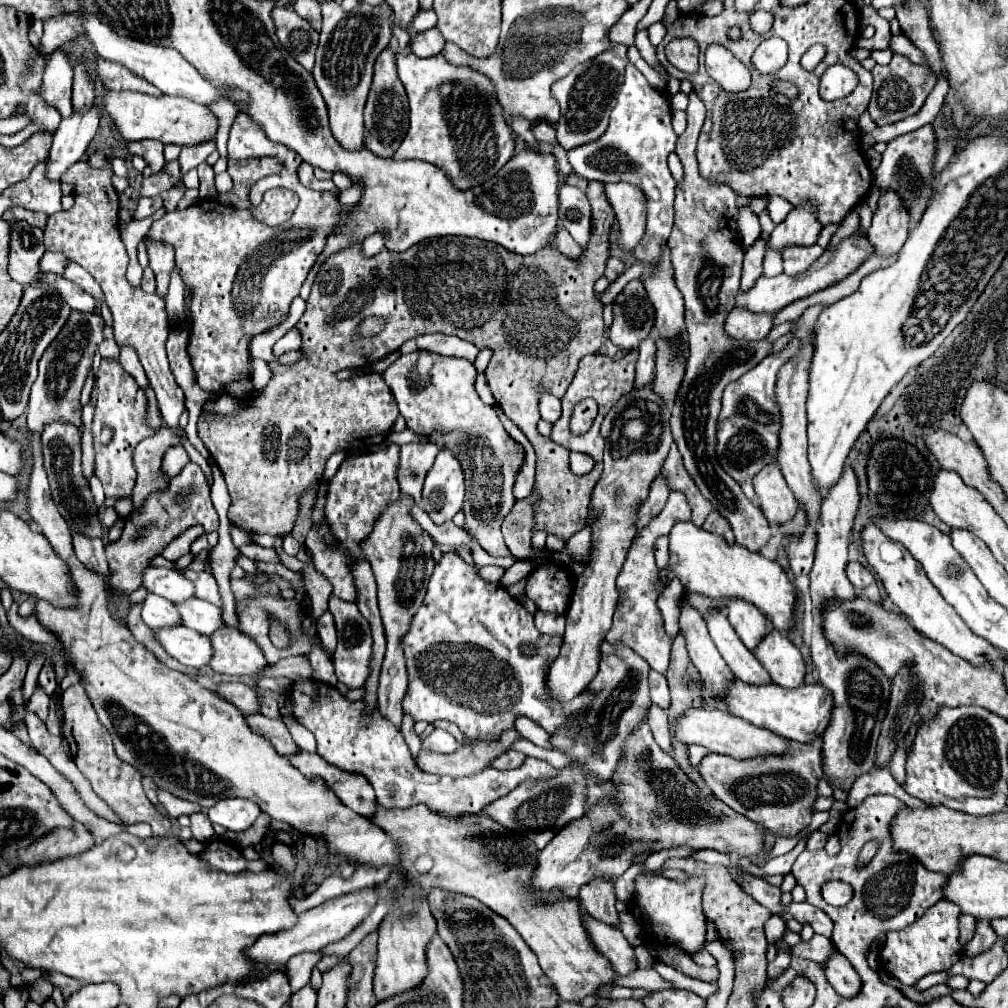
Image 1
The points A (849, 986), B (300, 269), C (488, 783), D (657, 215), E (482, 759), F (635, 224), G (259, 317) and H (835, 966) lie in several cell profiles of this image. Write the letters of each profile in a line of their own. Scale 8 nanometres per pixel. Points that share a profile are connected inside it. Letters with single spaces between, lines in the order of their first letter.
A H
B G
C
D
E
F

